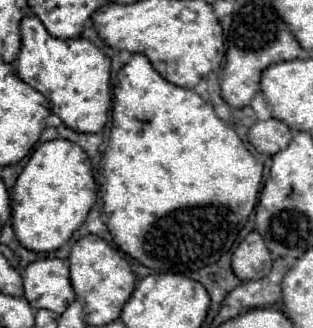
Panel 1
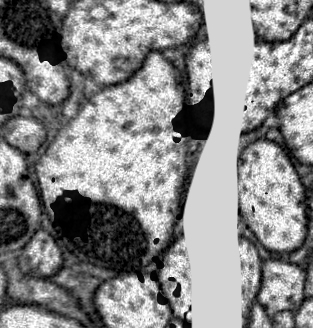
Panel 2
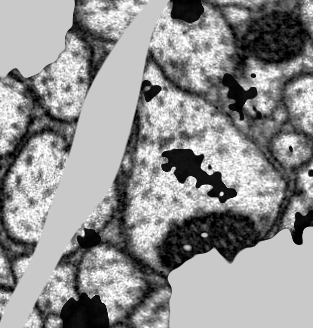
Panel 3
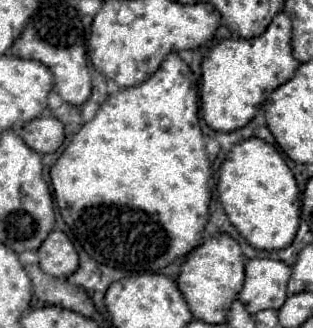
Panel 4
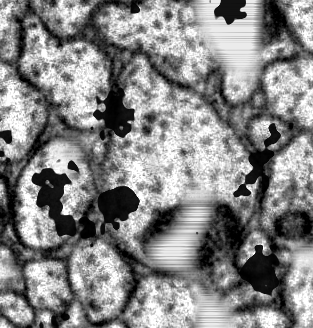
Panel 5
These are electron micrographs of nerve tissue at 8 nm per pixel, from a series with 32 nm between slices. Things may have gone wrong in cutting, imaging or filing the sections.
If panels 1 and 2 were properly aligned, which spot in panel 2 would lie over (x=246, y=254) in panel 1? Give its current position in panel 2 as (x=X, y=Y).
(x=47, y=252)

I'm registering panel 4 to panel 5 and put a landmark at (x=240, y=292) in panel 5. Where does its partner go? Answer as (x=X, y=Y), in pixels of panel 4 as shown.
(x=72, y=292)

